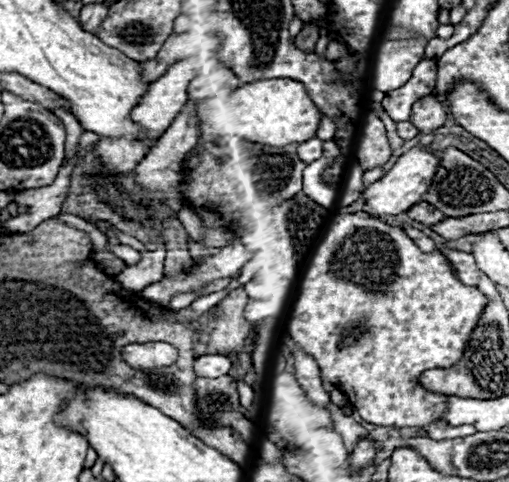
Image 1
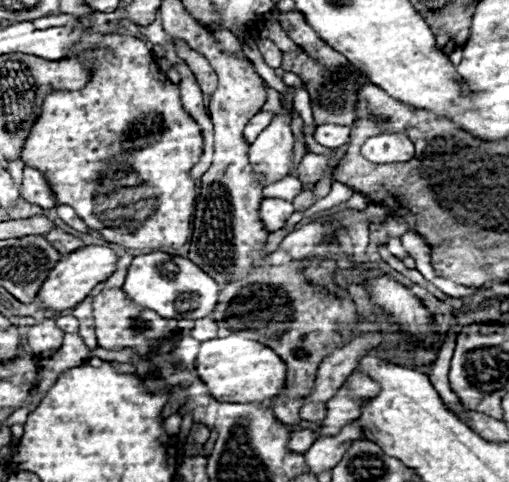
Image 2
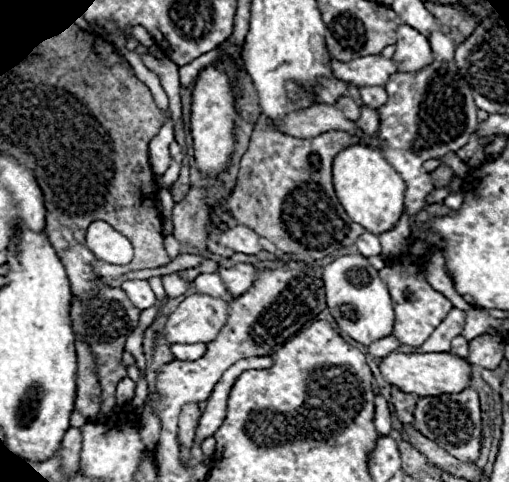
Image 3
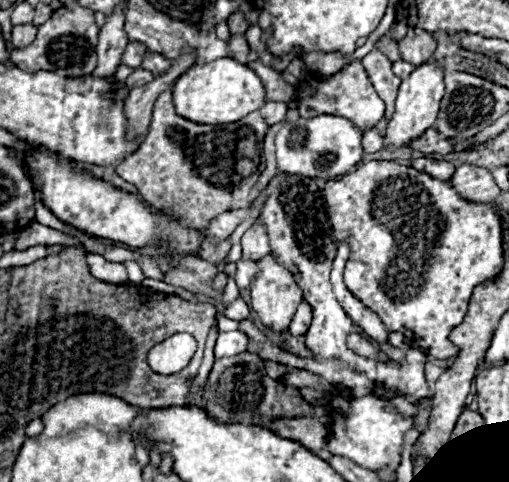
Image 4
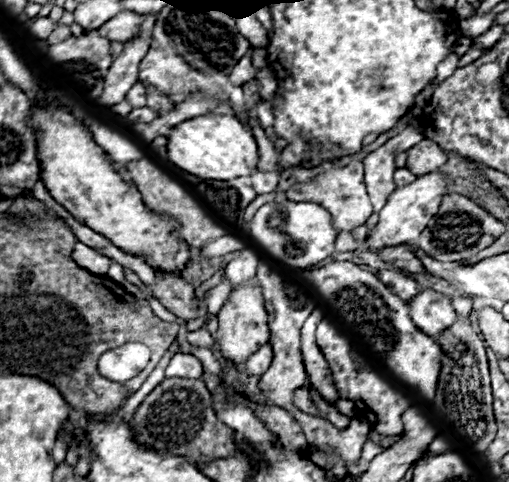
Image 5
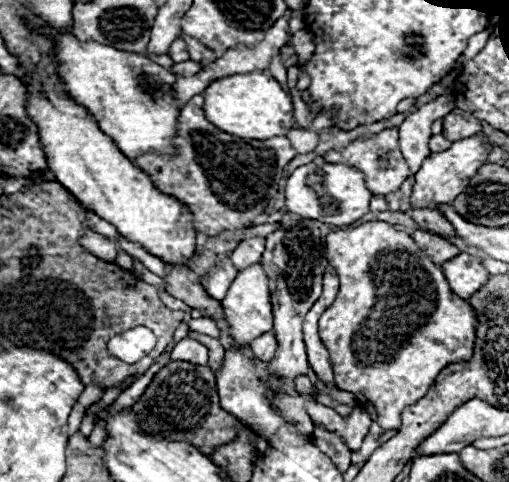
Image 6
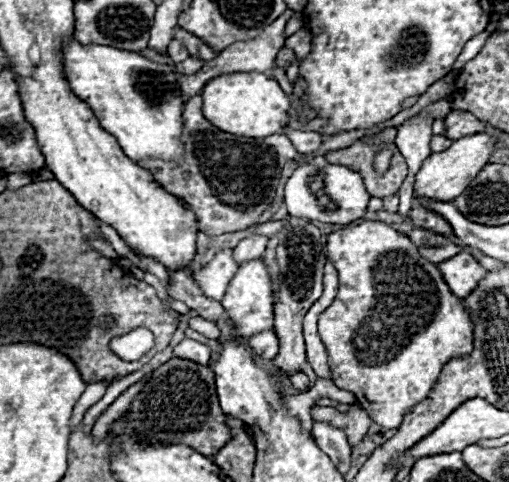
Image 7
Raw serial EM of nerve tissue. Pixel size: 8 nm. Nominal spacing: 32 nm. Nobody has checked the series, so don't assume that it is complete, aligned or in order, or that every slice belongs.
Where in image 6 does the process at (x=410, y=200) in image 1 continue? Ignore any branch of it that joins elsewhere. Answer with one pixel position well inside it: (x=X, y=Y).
(x=445, y=175)

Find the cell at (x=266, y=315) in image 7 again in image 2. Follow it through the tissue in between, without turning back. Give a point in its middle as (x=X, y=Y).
(x=271, y=154)

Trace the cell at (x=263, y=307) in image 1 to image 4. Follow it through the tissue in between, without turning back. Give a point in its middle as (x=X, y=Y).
(x=246, y=269)

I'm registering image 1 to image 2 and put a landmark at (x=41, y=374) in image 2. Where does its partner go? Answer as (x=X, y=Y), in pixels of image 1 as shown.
(x=428, y=77)

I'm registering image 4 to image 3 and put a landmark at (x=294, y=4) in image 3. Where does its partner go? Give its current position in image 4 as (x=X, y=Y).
(x=22, y=90)

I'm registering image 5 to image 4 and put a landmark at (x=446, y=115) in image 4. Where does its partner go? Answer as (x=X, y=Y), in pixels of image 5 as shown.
(x=430, y=235)

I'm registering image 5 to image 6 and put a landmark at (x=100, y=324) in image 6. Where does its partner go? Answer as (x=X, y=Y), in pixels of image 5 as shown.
(x=93, y=341)

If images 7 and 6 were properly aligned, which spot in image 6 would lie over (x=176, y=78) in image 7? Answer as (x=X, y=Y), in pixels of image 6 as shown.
(x=176, y=78)

